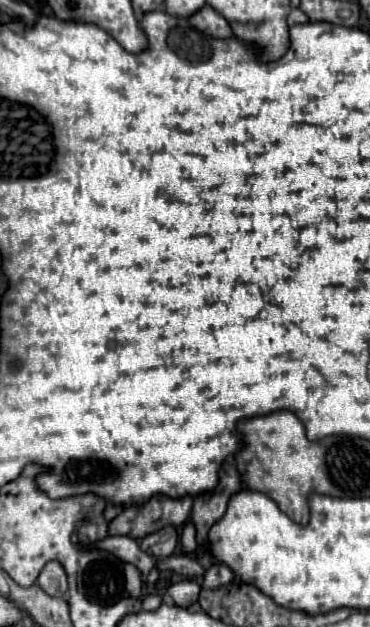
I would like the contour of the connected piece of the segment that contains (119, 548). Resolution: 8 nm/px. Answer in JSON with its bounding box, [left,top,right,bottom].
[95,536,157,574]

